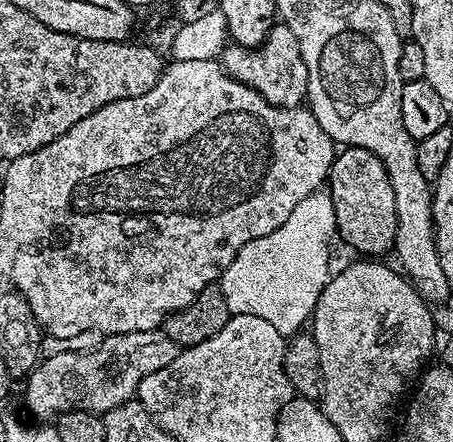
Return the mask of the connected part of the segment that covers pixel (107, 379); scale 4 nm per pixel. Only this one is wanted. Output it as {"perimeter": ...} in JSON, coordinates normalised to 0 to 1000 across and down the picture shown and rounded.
{"perimeter":[[[358,747],[327,751],[287,751],[245,756],[227,762],[210,792],[163,792],[148,787],[130,801],[95,808],[75,839],[55,857],[57,919],[84,950],[119,950],[130,937],[148,937],[155,928],[192,928],[205,937],[230,941],[247,923],[289,907],[305,889],[309,860],[318,851],[336,851],[336,842],[353,842],[389,814],[395,783]]]}

